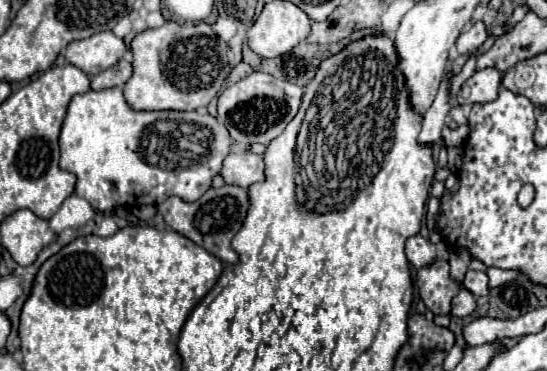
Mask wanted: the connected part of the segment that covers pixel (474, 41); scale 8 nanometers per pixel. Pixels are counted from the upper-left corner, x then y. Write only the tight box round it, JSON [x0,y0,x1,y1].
[457,20,487,54]

